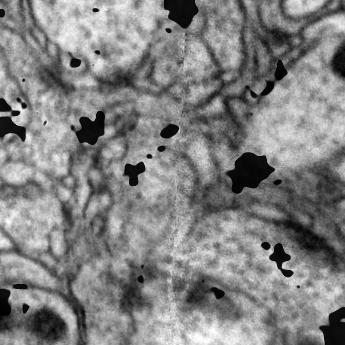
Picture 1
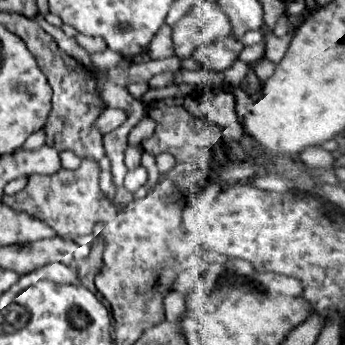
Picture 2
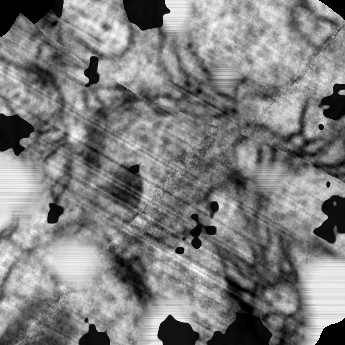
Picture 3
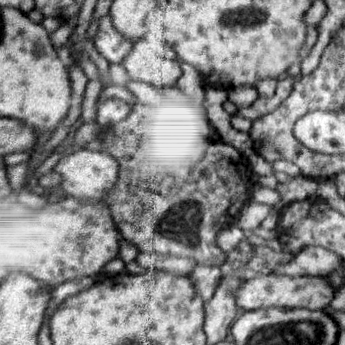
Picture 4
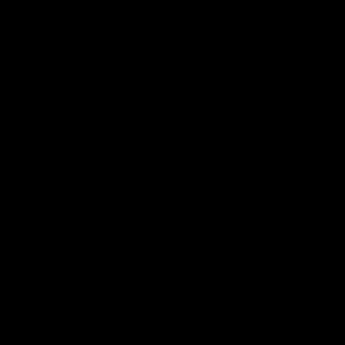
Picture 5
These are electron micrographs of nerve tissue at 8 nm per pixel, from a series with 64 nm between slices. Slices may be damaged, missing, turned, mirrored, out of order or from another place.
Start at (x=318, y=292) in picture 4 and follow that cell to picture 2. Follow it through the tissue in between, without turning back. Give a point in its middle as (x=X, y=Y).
(x=22, y=258)

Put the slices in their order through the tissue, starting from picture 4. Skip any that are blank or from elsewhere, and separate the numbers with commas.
4, 3, 1, 2

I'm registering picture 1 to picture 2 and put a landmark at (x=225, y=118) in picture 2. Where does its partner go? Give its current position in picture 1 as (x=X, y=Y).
(x=196, y=151)

